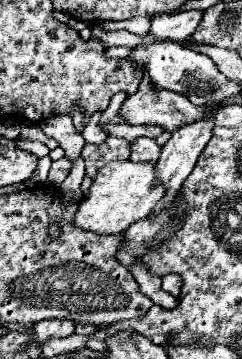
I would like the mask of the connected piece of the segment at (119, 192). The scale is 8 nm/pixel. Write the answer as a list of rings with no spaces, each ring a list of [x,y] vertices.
[[[108,162],[92,180],[90,192],[80,200],[74,224],[98,234],[122,234],[132,222],[146,218],[164,196],[164,188],[156,182],[156,162]]]

